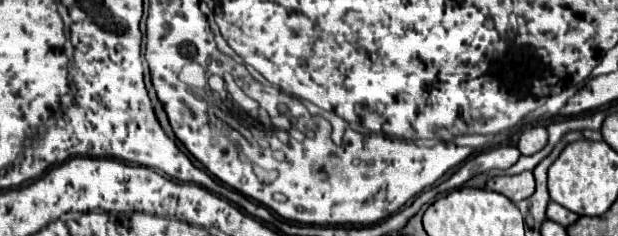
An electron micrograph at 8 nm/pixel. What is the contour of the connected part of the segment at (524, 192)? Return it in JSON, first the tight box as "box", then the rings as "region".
{"box":[487,172,535,202],"region":[[[521,172],[515,176],[495,176],[487,180],[487,188],[507,196],[511,202],[521,202],[535,192],[535,180],[531,172]]]}

